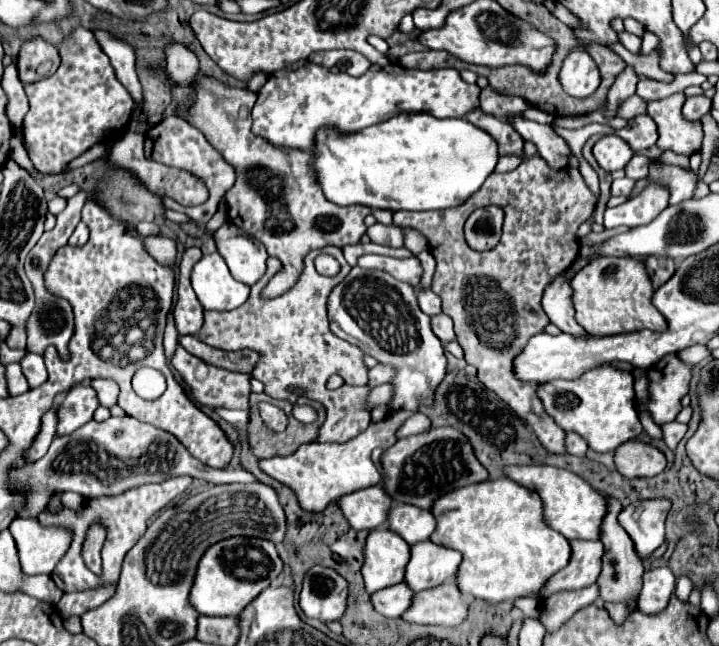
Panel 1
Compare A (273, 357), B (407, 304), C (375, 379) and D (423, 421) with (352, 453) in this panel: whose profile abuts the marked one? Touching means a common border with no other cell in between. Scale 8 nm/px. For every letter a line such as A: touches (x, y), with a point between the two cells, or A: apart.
A: touches (343, 441)
B: touches (402, 409)
C: apart
D: touches (402, 424)

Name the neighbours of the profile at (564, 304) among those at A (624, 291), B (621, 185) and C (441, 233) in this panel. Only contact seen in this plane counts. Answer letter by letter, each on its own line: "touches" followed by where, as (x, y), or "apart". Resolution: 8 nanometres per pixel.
A: touches (575, 309)
B: apart
C: touches (542, 296)

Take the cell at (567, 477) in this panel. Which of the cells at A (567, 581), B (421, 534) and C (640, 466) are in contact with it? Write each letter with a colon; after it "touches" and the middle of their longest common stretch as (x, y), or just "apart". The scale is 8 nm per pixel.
A: touches (584, 540)
B: apart
C: apart

